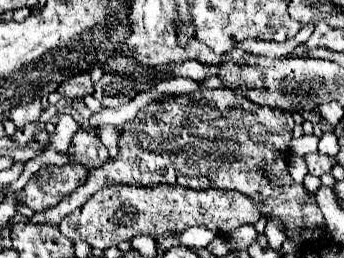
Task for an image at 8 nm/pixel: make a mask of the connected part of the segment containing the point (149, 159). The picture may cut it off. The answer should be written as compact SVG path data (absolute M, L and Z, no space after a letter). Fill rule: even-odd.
M199 89L189 95L167 96L163 99L163 111L157 117L149 117L141 121L123 123L119 131L119 155L115 161L107 161L101 169L89 171L89 177L83 185L79 185L71 195L61 199L57 205L47 207L45 211L33 213L31 223L53 223L79 209L93 193L101 191L107 183L123 183L123 185L181 185L189 189L233 189L247 197L251 197L257 209L267 217L277 217L287 229L303 229L303 227L323 227L325 221L319 215L319 207L313 203L313 197L301 183L295 183L287 171L289 143L293 137L293 117L291 113L277 111L271 107L257 107L249 103L249 99L235 95L229 89Z

